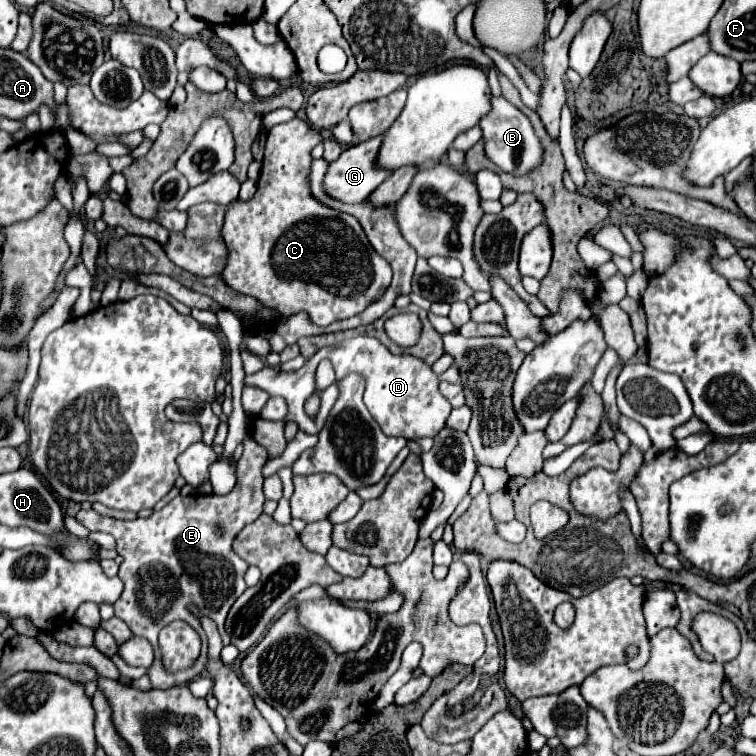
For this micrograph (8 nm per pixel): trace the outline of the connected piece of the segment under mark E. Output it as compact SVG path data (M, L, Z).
M245 436L243 454L237 468L237 486L227 496L217 494L191 494L177 496L159 512L153 512L149 518L135 520L115 520L97 514L95 510L79 510L77 520L91 532L111 534L123 556L123 566L119 568L119 578L125 584L121 598L115 602L115 616L123 620L135 636L147 638L155 652L159 652L157 634L163 626L173 620L183 620L191 628L201 628L199 620L187 610L189 604L195 604L205 616L213 618L223 646L229 644L229 636L223 628L225 616L233 602L245 592L245 570L247 564L241 560L233 548L233 538L251 522L255 522L263 512L263 476L261 466L267 462L265 448Z

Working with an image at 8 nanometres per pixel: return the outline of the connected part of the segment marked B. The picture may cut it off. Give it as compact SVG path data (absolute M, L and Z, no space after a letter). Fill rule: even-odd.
M491 96L491 110L481 118L481 130L485 138L485 152L491 162L495 162L501 170L511 172L515 176L527 176L543 156L541 144L533 132L529 118L503 96Z

